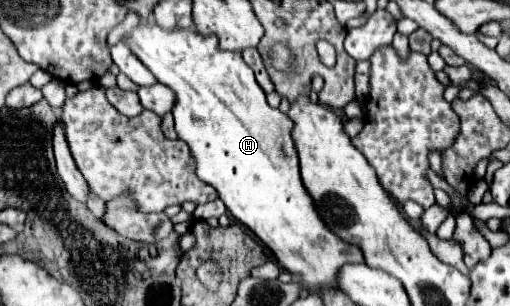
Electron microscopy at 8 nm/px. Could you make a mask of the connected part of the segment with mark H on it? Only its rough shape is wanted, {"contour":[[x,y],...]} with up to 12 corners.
{"contour":[[124,36],[176,92],[200,180],[306,290],[358,246],[300,180],[292,120],[216,36]]}

